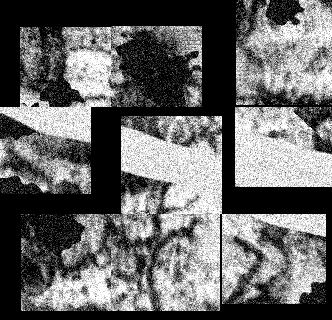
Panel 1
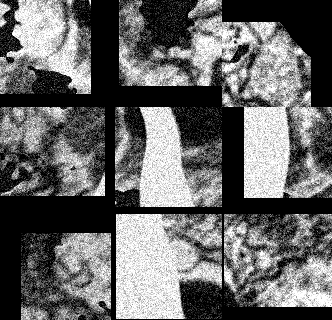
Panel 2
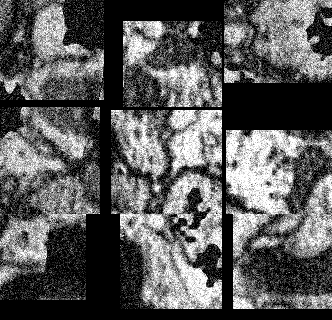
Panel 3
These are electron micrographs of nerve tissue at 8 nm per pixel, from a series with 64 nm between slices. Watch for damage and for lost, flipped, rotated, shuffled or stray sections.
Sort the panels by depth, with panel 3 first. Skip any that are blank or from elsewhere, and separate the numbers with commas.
3, 1, 2

